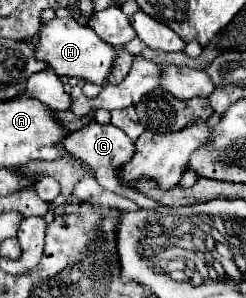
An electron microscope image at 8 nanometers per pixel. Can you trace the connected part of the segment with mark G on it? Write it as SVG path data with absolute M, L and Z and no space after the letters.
M89 122L87 126L83 126L81 130L69 134L69 136L63 140L63 148L65 148L71 156L75 156L77 160L83 160L85 164L91 164L91 168L94 170L94 177L100 185L107 188L109 187L109 190L112 192L133 200L139 208L157 210L159 206L155 204L155 200L149 200L149 196L143 196L141 192L135 192L133 189L119 185L116 179L115 168L121 168L123 164L127 164L127 160L131 160L131 156L133 156L133 146L135 146L135 142L133 142L125 132L121 132L119 128L115 128L115 126L111 126L111 124L101 126L101 124L97 124L97 122Z

